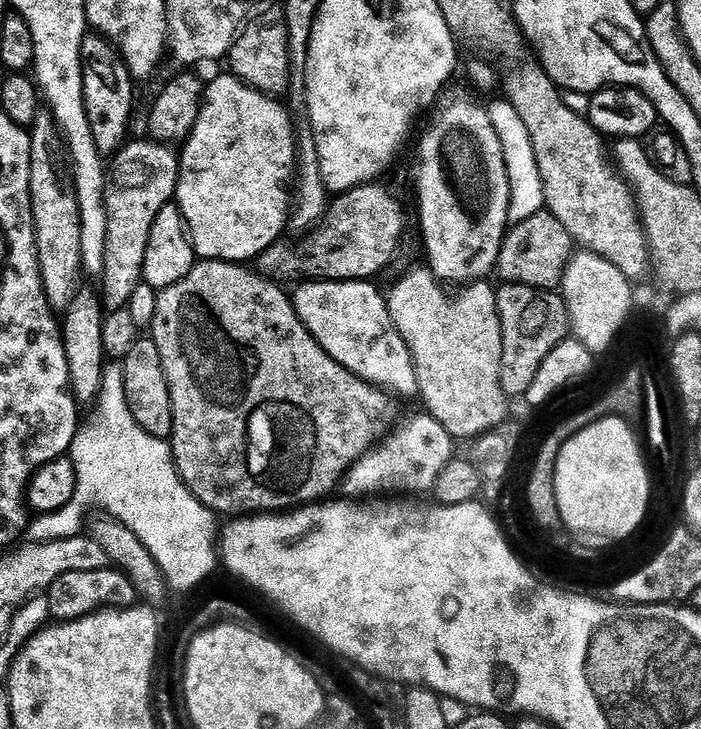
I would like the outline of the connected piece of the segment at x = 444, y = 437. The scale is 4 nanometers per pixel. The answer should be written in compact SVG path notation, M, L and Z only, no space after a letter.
M427 414L402 421L383 440L384 437L373 444L372 449L344 475L342 492L345 497L384 498L389 494L400 494L396 492L404 492L407 488L412 492L431 493L444 468L454 459L453 433Z

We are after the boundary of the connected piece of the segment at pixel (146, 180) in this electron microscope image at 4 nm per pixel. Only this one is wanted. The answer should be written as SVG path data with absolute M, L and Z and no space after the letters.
M151 138L125 143L115 153L116 165L110 168L108 187L109 238L107 264L104 270L104 296L109 309L127 309L135 288L142 283L144 259L150 234L158 214L167 204L173 203L180 184L180 164L168 164L168 149L152 152L157 141Z

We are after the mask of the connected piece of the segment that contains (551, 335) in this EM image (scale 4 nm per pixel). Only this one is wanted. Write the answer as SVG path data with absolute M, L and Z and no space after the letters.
M505 283L496 288L496 305L502 322L502 390L509 398L523 397L530 390L530 373L554 346L569 339L568 307L559 291Z

